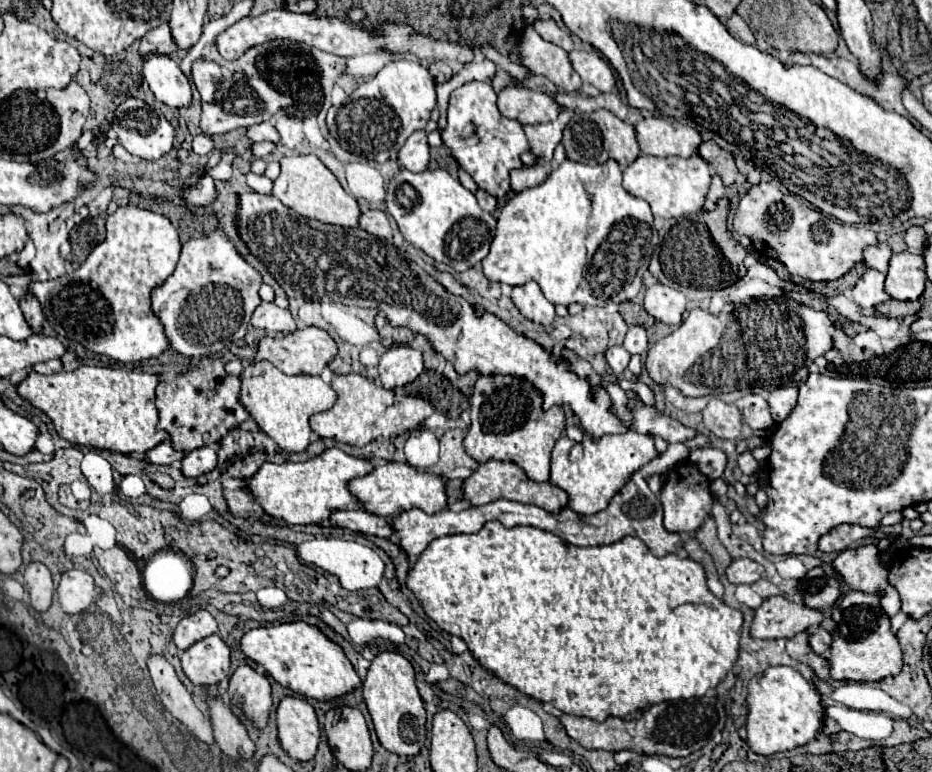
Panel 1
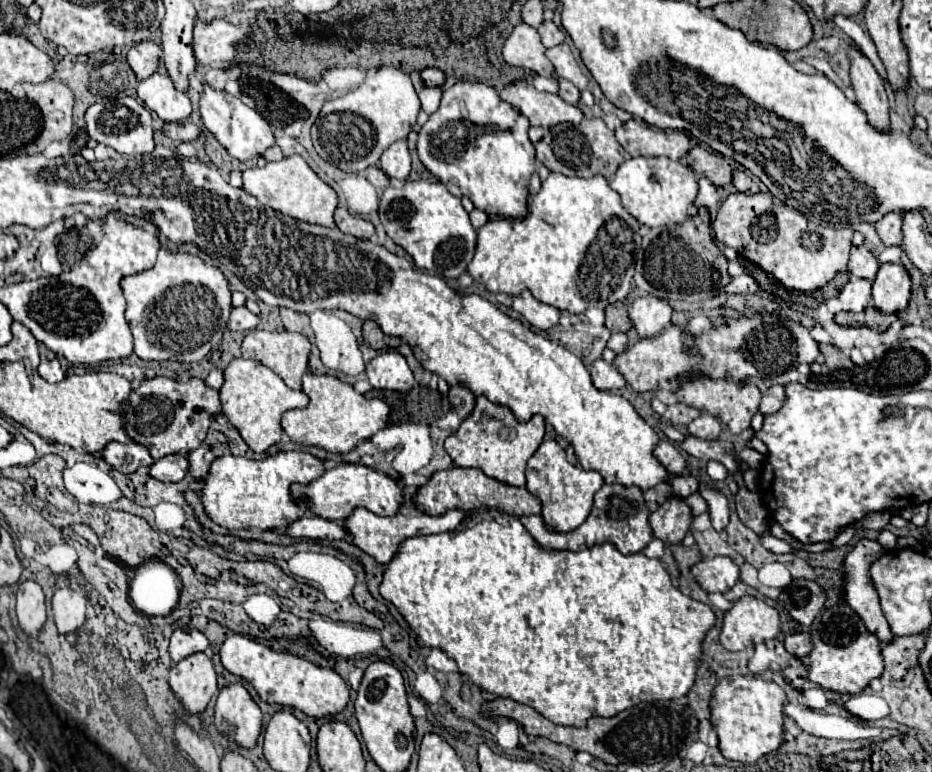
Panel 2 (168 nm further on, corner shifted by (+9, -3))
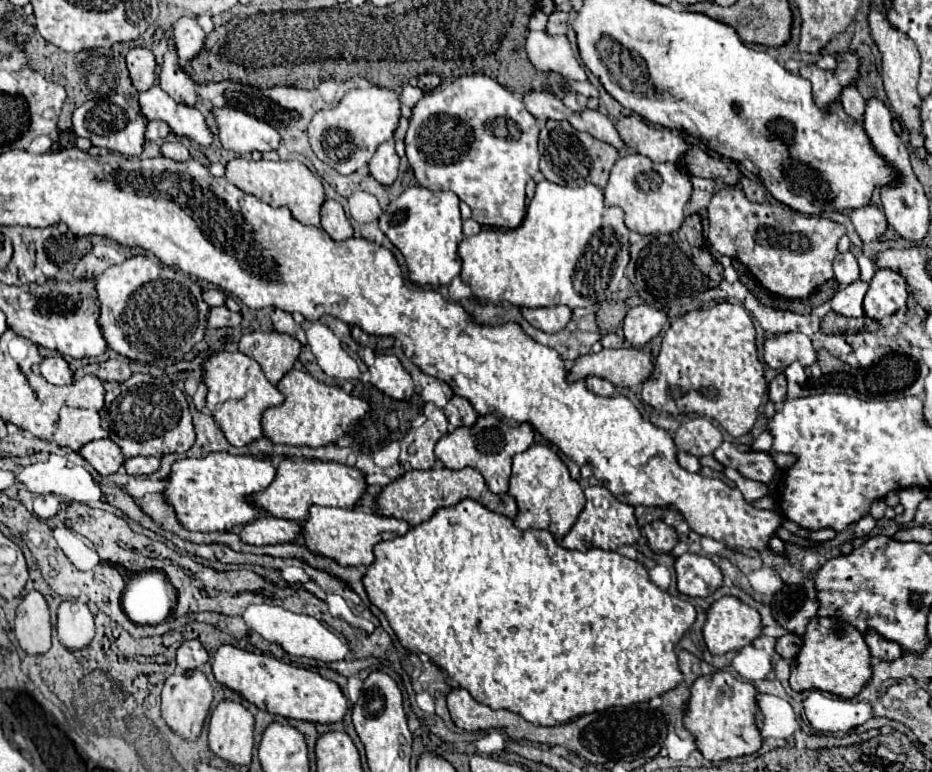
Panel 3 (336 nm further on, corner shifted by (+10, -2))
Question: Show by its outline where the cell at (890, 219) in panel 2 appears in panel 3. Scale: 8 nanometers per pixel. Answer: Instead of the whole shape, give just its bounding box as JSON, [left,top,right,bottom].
[851,205,887,243]

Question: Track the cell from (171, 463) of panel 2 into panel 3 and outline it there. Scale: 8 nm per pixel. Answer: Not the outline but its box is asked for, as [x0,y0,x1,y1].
[125,457,161,475]

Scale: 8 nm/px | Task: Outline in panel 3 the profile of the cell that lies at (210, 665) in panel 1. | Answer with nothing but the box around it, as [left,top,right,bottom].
[161,669,213,739]

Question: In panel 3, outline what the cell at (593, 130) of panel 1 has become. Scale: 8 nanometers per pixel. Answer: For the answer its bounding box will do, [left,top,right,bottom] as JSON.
[539,121,619,187]

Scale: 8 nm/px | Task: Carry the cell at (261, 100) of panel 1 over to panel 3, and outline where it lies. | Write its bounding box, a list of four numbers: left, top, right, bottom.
[145,121,173,141]

